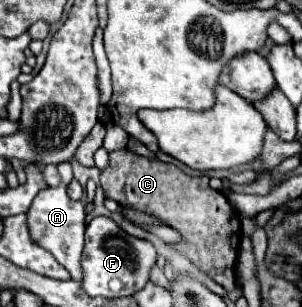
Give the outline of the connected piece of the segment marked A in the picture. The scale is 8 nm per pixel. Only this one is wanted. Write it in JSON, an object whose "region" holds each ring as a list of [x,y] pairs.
{"region":[[[61,163],[59,167],[61,183],[57,187],[43,189],[35,201],[31,203],[31,209],[27,211],[27,225],[33,241],[53,253],[53,257],[65,265],[65,269],[71,273],[75,281],[79,281],[79,255],[83,251],[83,231],[85,231],[85,219],[83,219],[83,203],[71,201],[67,195],[67,185],[73,179],[71,163]]]}

